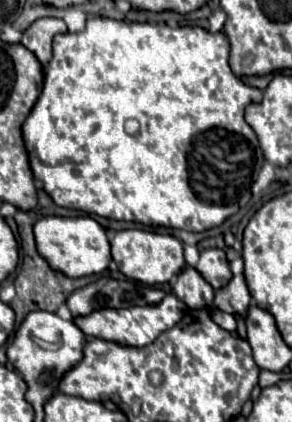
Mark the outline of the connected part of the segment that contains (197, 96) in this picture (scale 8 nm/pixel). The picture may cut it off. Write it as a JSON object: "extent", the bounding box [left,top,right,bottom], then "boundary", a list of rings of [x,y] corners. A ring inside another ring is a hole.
{"extent":[23,17,265,233],"boundary":[[[97,17],[97,19],[87,19],[87,27],[81,33],[57,35],[53,39],[53,59],[45,71],[43,91],[31,115],[23,123],[23,139],[25,139],[25,149],[27,149],[33,177],[43,183],[43,189],[59,207],[85,211],[91,215],[117,219],[117,221],[135,221],[135,223],[149,225],[149,227],[185,229],[185,231],[195,231],[195,233],[221,225],[227,217],[235,215],[249,201],[253,173],[257,173],[257,167],[261,167],[261,163],[265,161],[253,129],[243,119],[245,107],[249,103],[261,103],[263,93],[239,81],[231,73],[227,61],[229,61],[229,41],[225,39],[225,35],[207,33],[201,27],[179,27],[177,31],[171,31],[167,27],[161,29],[159,25],[153,25],[153,23],[131,23],[131,21],[115,21],[115,19]],[[127,119],[139,121],[141,127],[137,135],[127,135],[123,127]]]}

